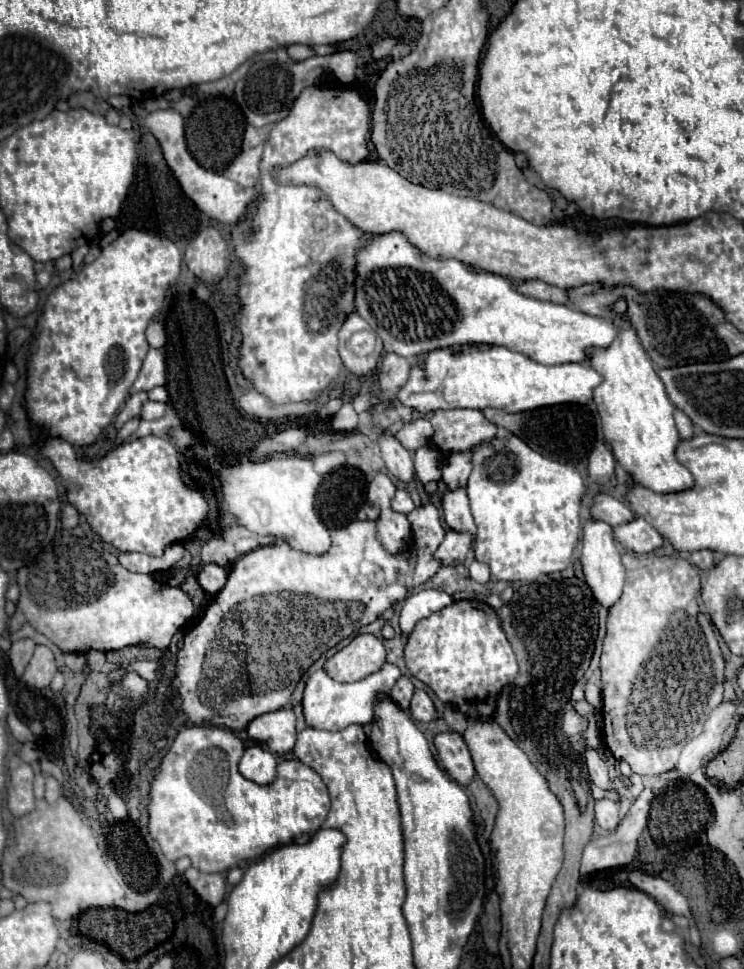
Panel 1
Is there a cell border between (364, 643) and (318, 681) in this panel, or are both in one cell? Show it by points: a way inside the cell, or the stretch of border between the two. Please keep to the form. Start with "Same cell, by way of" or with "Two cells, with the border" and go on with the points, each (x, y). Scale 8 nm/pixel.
Two cells, with the border (323, 669), (333, 680), (351, 683), (358, 682), (378, 672), (386, 661)

